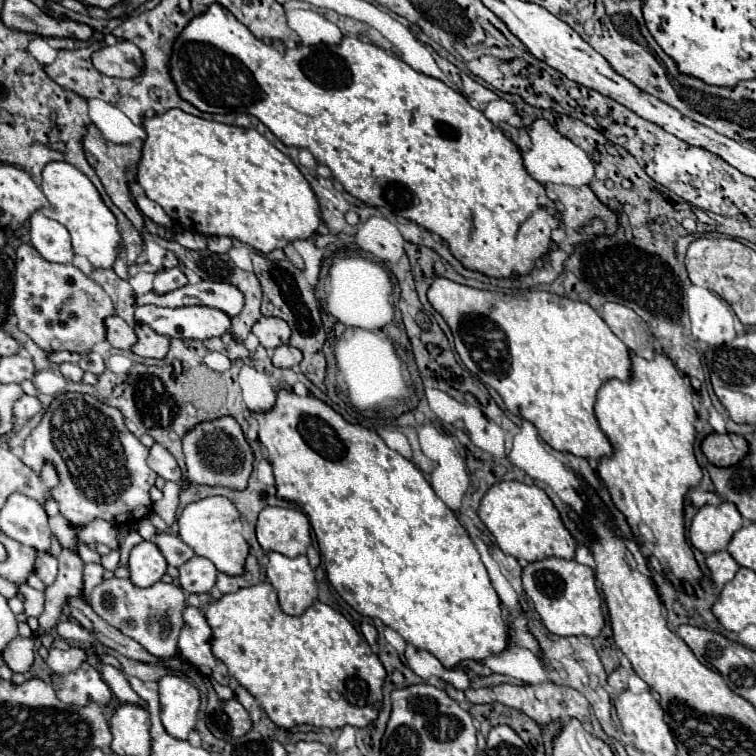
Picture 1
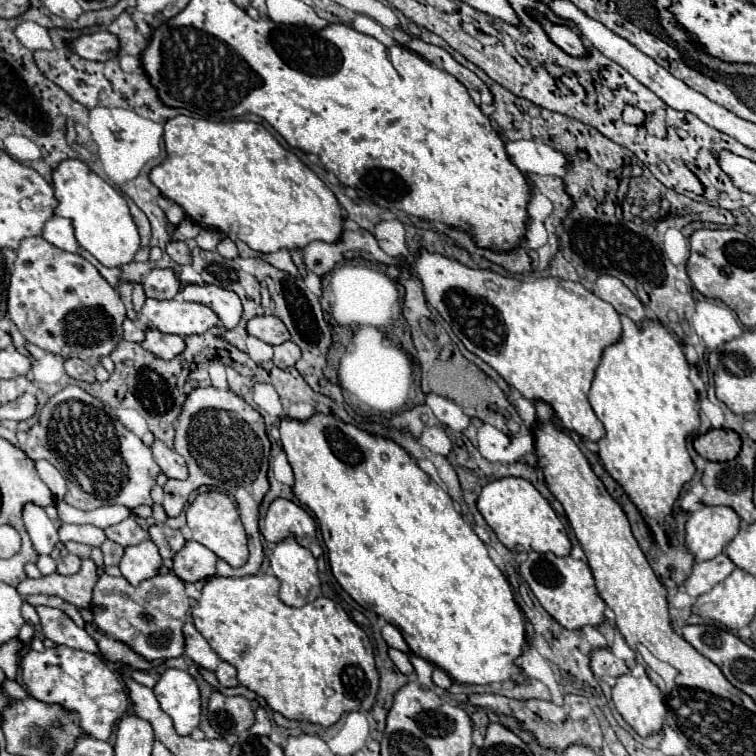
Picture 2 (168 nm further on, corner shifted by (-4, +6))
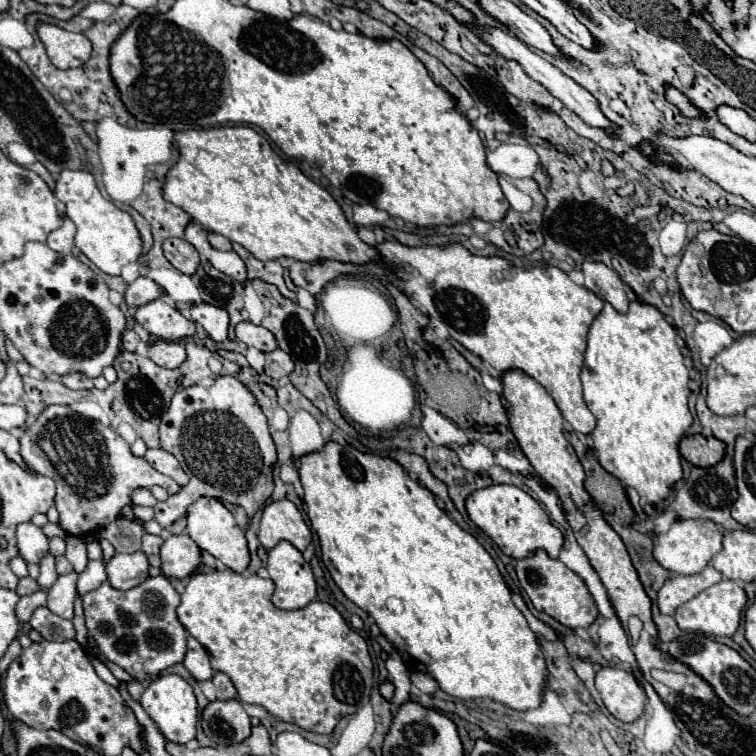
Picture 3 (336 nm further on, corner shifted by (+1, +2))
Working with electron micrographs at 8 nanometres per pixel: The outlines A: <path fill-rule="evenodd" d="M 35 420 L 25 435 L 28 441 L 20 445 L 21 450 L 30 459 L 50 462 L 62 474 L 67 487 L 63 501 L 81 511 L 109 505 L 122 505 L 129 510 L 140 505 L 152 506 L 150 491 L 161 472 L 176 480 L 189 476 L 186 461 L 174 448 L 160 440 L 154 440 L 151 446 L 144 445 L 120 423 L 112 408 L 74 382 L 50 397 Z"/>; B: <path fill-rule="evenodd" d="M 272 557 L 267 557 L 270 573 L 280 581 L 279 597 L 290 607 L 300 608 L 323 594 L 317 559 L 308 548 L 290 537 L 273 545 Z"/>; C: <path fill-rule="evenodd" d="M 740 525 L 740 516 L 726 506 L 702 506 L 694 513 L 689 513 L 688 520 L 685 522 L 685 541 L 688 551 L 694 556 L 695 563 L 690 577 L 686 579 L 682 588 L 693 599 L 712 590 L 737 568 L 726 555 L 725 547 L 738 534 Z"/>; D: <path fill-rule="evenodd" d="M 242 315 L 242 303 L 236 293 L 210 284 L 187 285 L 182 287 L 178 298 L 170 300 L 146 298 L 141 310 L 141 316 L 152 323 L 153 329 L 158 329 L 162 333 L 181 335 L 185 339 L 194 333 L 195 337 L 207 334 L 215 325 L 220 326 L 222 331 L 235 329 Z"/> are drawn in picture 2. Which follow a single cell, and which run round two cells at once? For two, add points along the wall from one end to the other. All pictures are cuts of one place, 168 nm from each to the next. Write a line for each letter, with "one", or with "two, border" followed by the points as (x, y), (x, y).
A: two, border (151, 446), (152, 458), (161, 471)
B: one
C: two, border (724, 552), (722, 551), (707, 560), (695, 562)
D: two, border (177, 298), (205, 304), (217, 317), (218, 325)

